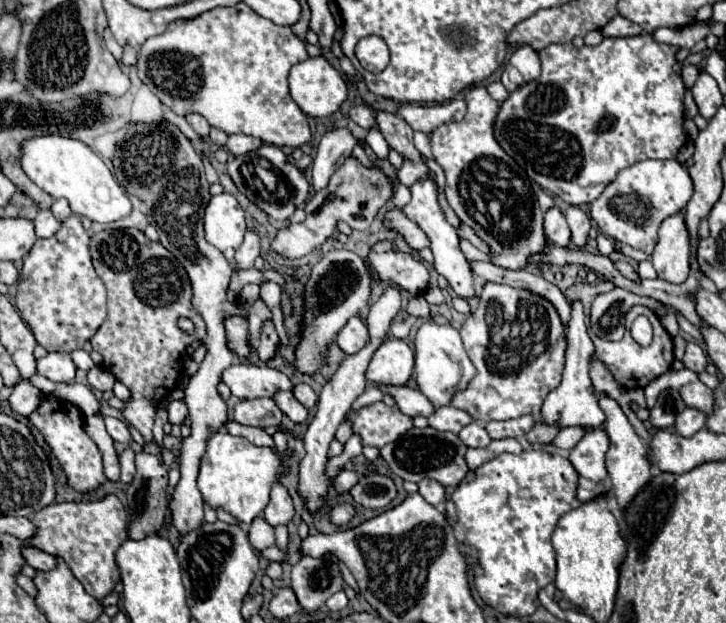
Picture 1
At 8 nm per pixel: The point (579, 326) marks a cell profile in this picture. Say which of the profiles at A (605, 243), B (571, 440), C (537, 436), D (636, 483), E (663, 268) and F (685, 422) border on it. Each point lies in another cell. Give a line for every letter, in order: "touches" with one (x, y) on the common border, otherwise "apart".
A: apart
B: touches (574, 425)
C: touches (549, 425)
D: touches (602, 410)
E: apart
F: apart

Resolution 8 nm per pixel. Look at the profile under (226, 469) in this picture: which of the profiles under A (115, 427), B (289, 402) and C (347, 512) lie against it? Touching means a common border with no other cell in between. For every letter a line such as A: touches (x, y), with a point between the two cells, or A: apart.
A: apart
B: apart
C: apart

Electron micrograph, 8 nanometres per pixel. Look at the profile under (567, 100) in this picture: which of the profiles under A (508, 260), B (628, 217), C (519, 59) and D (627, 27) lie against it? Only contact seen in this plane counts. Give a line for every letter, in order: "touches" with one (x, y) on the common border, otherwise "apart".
A: touches (506, 152)
B: touches (627, 168)
C: touches (532, 79)
D: touches (623, 36)

